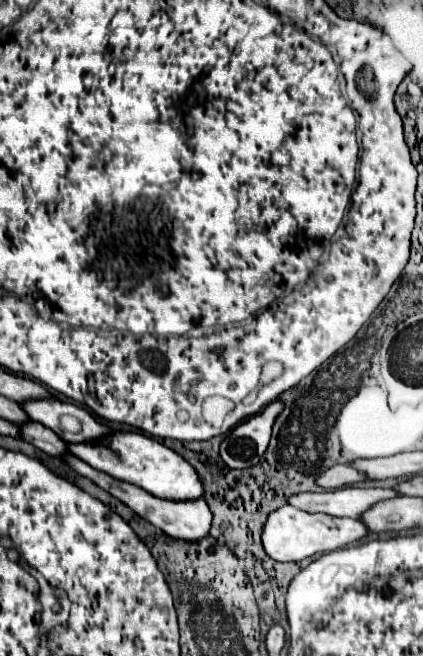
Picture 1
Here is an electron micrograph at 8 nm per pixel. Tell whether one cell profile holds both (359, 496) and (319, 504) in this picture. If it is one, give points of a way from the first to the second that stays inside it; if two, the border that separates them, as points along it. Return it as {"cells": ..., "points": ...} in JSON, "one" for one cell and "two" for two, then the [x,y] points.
{"cells":"one","points":[[337,499]]}

